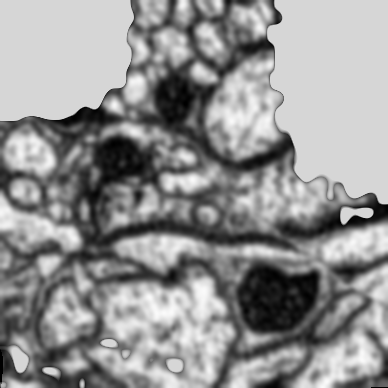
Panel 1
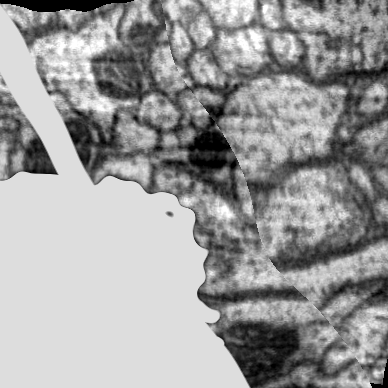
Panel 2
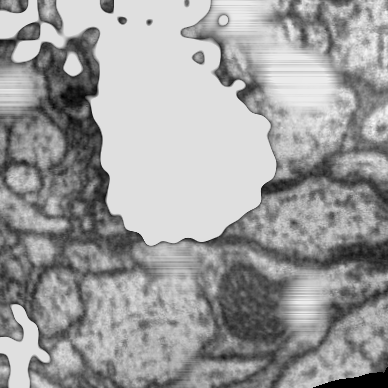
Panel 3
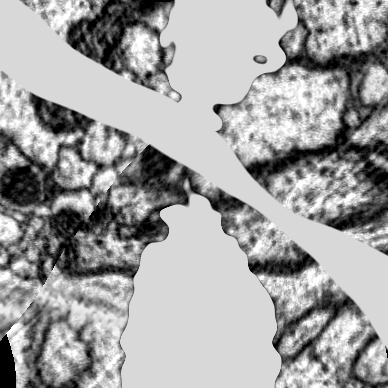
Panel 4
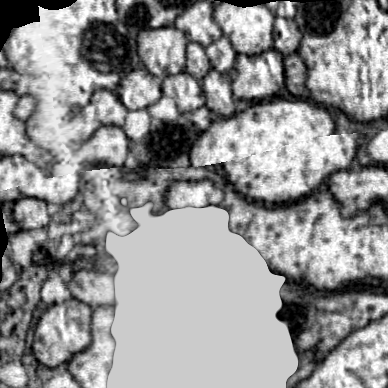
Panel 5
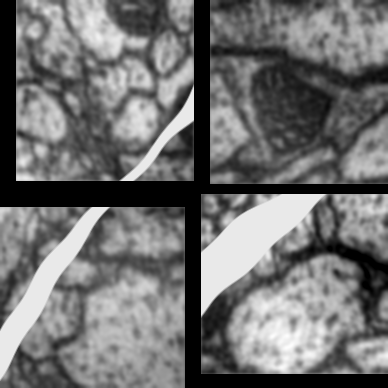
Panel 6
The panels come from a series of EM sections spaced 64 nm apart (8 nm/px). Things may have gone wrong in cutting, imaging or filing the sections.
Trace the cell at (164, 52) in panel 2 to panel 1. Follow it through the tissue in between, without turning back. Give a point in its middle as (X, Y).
(145, 4)

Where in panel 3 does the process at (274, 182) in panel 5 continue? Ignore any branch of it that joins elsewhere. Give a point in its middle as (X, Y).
(294, 125)

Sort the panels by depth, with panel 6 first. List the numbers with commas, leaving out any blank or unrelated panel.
6, 5, 3, 1, 4, 2

